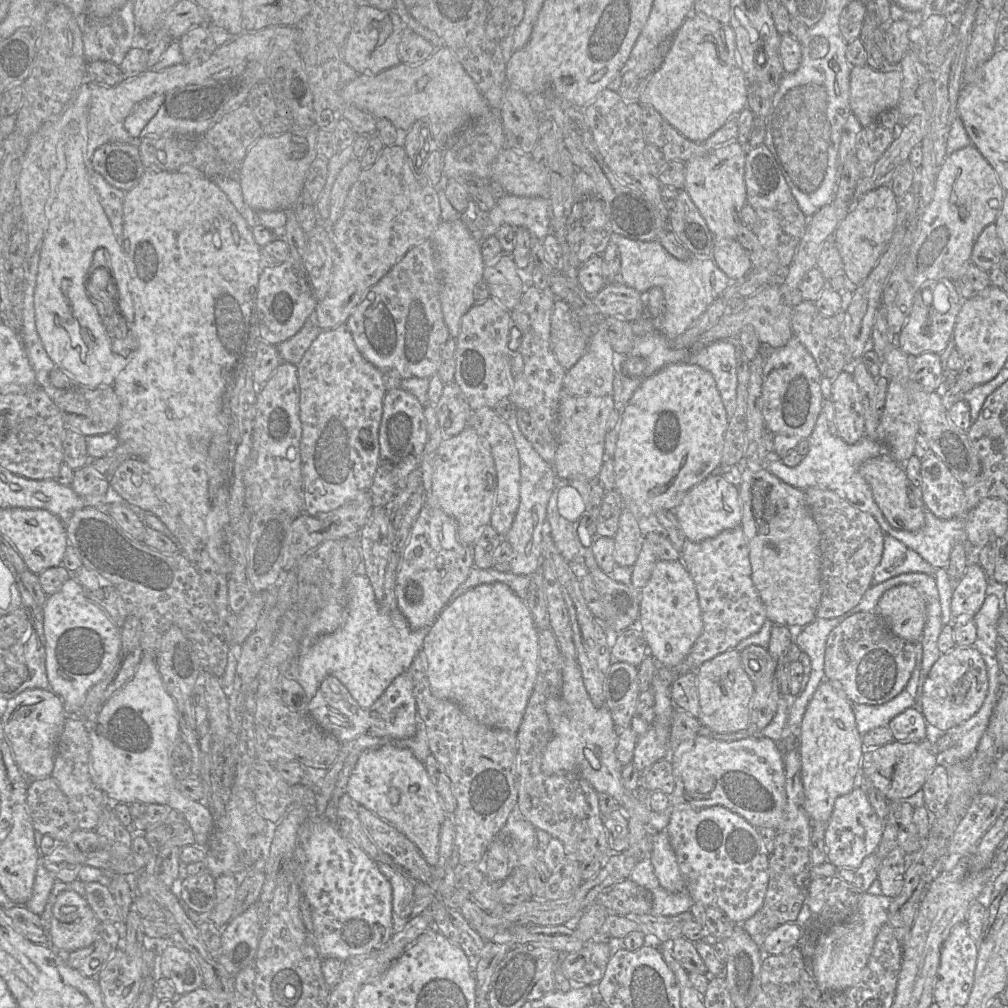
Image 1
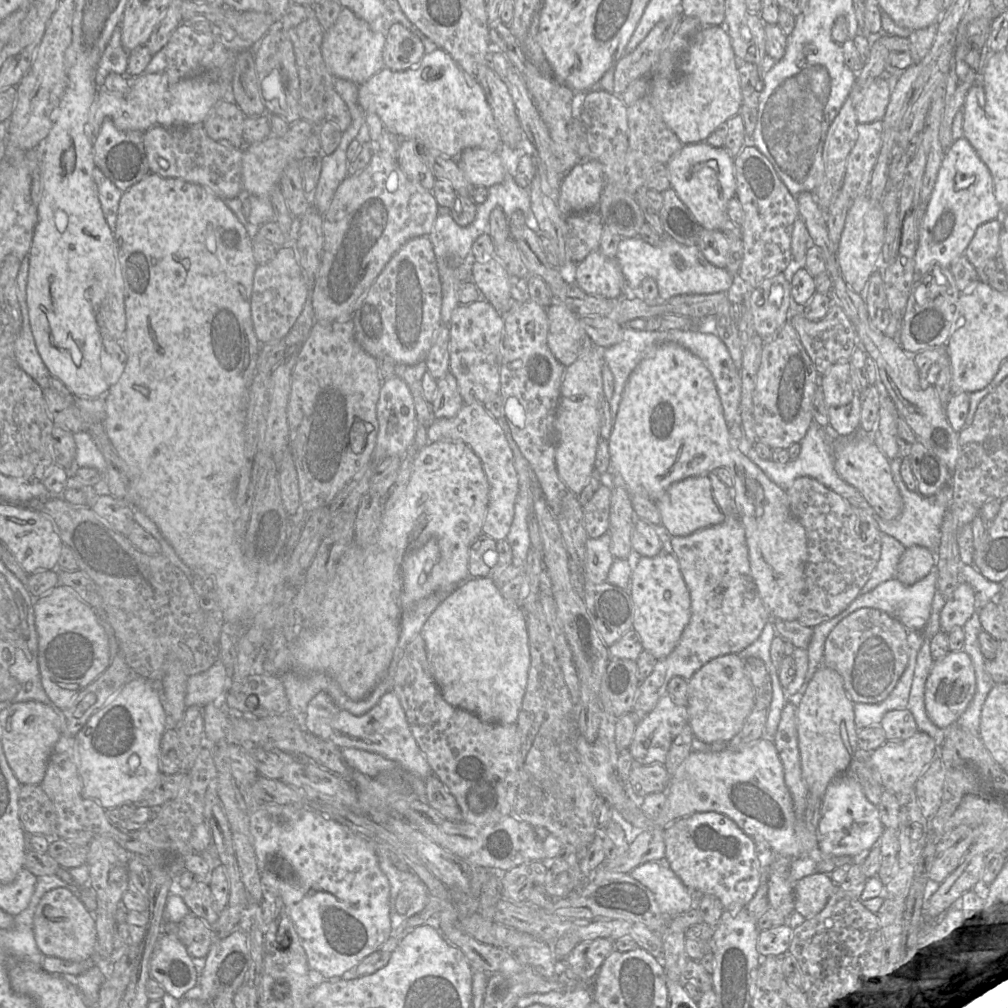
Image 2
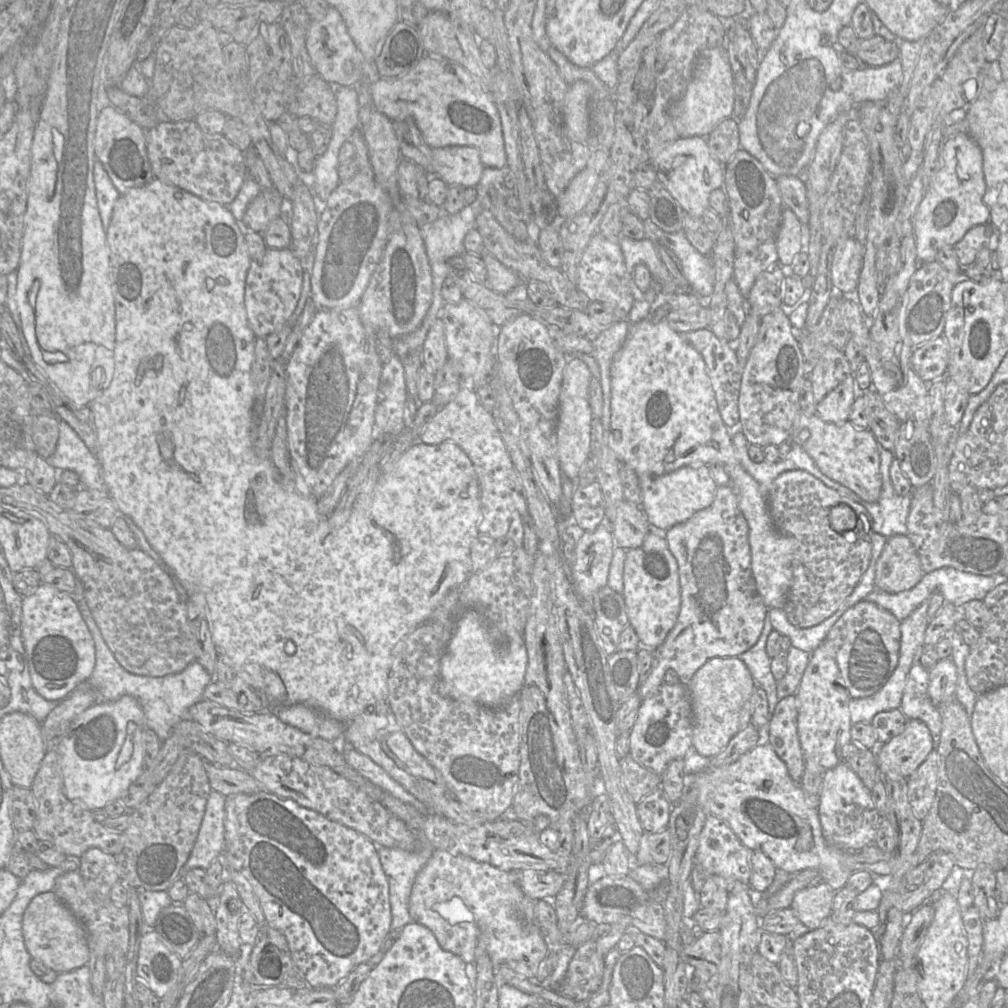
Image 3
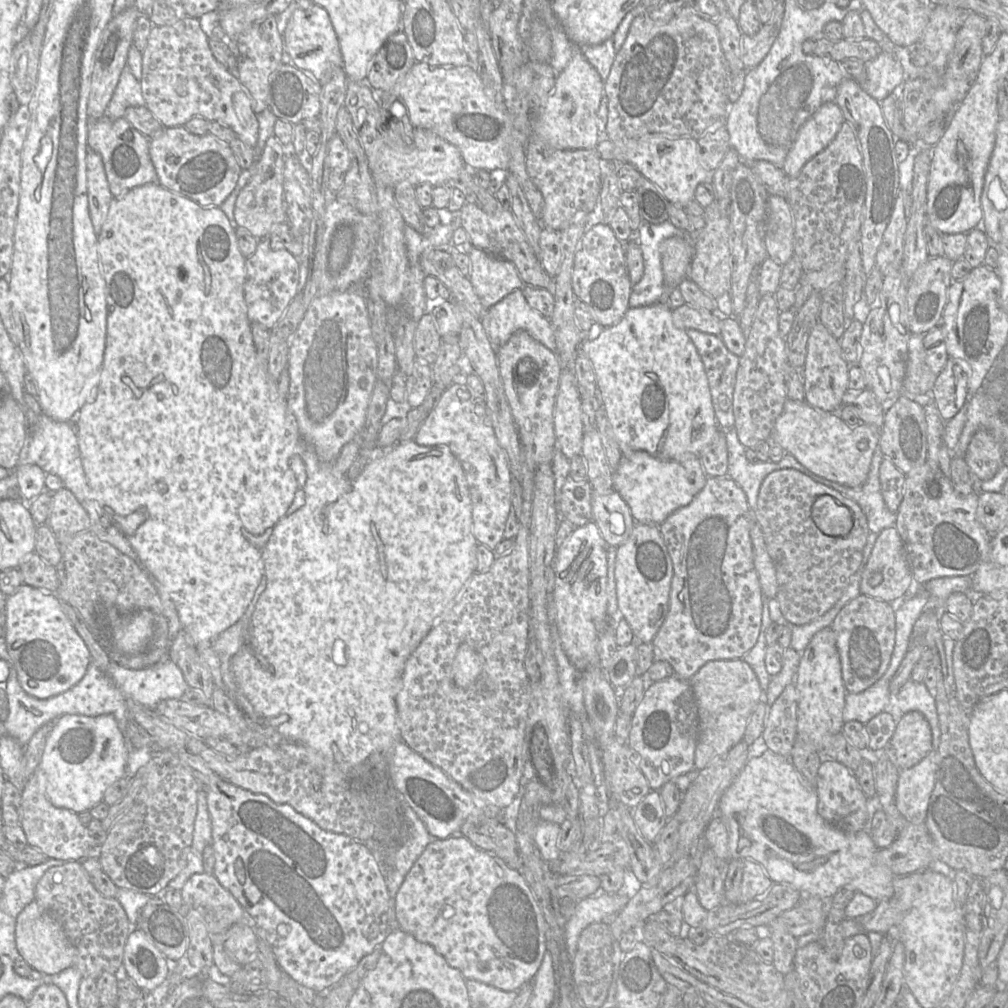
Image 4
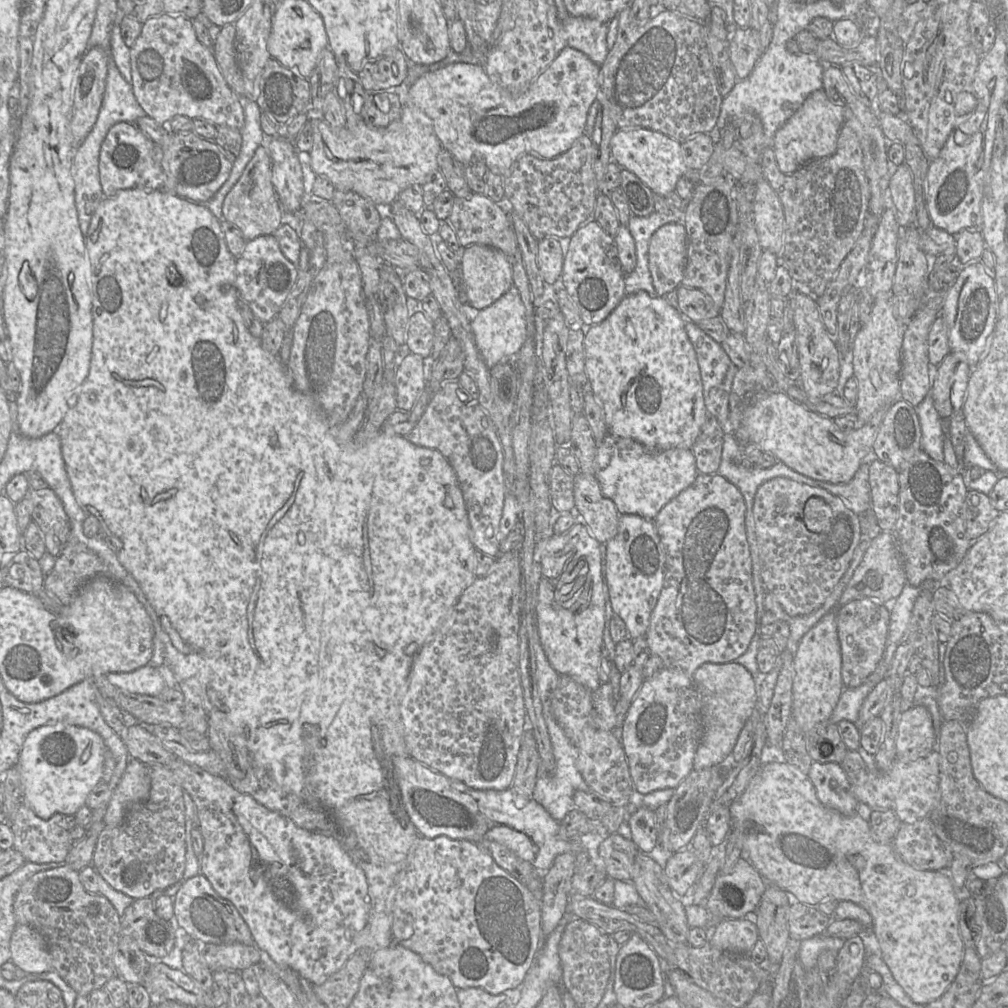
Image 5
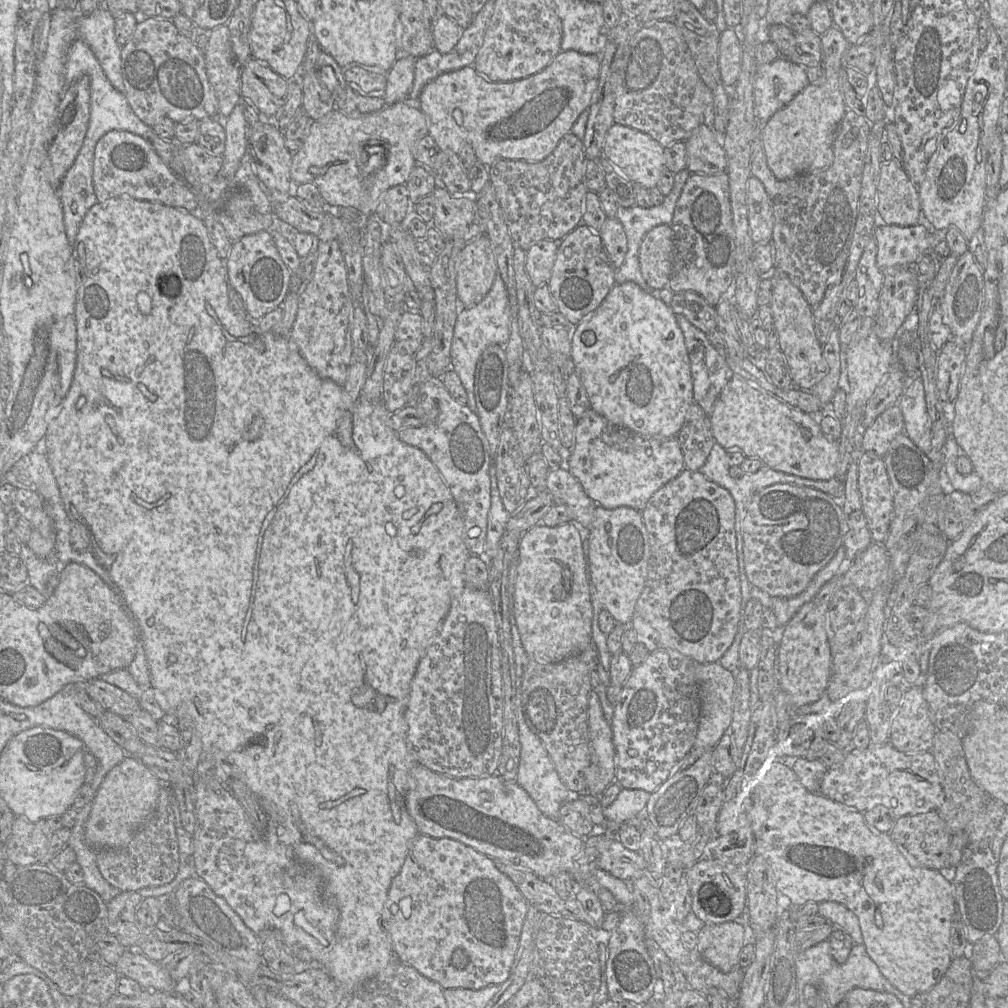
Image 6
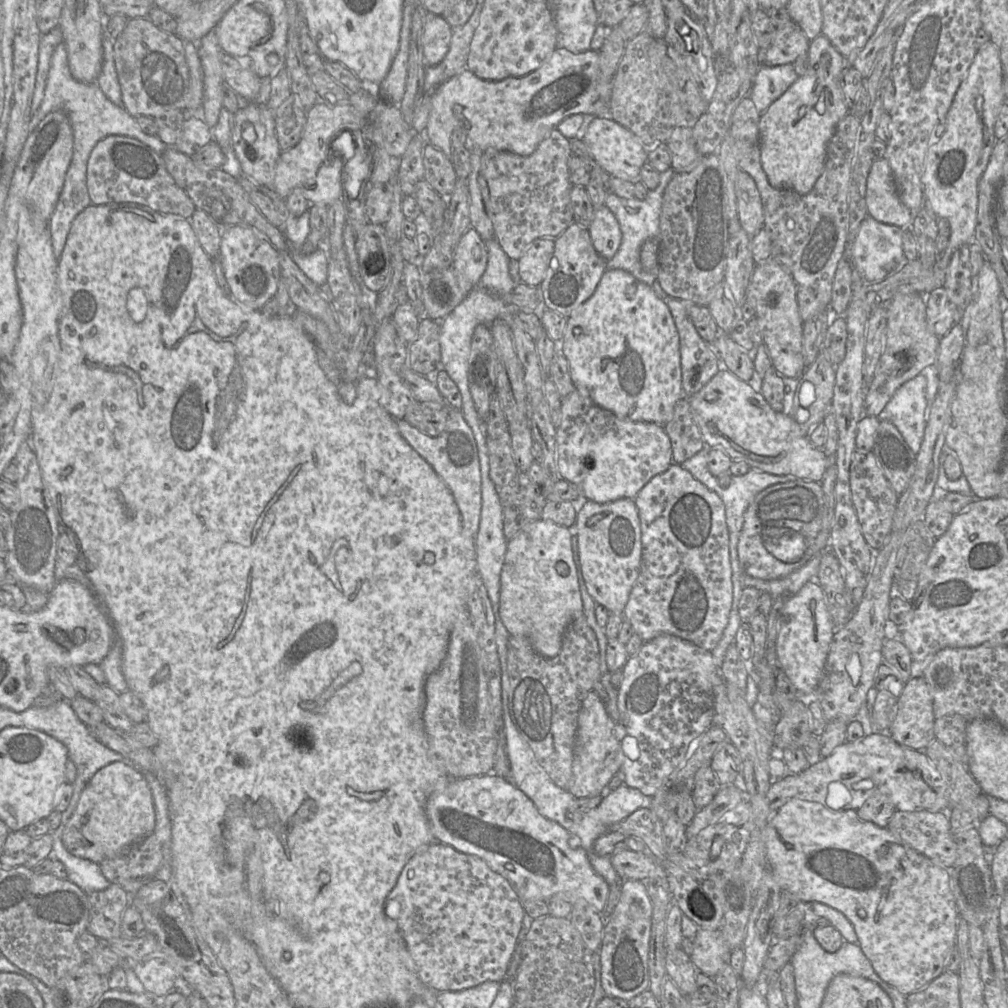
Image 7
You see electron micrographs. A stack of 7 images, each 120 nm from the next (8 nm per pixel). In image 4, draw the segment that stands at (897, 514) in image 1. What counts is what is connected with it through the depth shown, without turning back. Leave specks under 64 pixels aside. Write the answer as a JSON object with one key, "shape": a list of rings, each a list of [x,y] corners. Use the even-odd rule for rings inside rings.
{"shape":[[[787,398],[769,441],[793,455],[817,476],[856,488],[862,486],[868,478],[874,452],[879,446],[879,435],[880,431],[874,426],[866,423],[849,426],[838,414],[824,412],[805,401]]]}

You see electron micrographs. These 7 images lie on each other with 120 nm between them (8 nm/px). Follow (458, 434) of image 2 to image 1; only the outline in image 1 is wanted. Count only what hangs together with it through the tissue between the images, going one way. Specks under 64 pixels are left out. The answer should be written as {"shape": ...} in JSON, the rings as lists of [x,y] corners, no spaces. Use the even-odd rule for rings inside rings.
{"shape":[[[490,407],[473,411],[468,427],[473,428],[490,445],[497,475],[497,490],[489,524],[499,535],[505,536],[512,526],[520,504],[520,459],[514,436],[507,422]]]}

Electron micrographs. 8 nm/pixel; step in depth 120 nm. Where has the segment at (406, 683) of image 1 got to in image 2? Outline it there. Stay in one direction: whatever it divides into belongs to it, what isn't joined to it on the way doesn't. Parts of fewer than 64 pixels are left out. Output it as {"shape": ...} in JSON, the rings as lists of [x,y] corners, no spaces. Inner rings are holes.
{"shape":[[[393,690],[384,693],[368,711],[354,715],[339,708],[326,692],[317,693],[308,703],[304,728],[315,736],[328,740],[338,748],[356,748],[394,761],[403,773],[425,780],[432,773],[426,757],[418,747],[409,728],[405,712]]]}

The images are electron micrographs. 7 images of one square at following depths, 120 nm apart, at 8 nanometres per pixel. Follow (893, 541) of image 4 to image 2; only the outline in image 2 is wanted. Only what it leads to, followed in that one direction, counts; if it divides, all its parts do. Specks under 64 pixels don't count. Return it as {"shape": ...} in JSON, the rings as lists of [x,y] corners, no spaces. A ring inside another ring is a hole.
{"shape":[[[922,546],[906,548],[897,565],[895,578],[906,586],[915,584],[931,571],[935,557],[935,554]]]}

